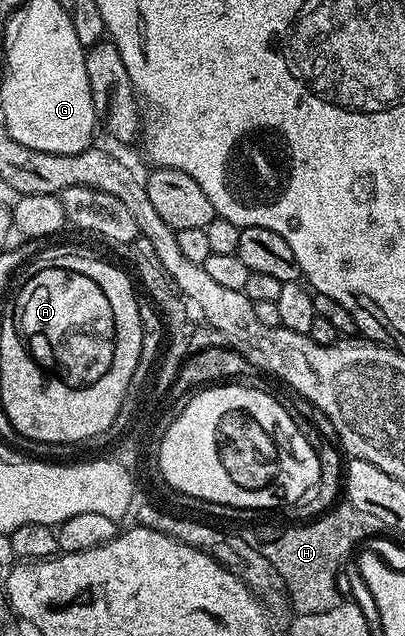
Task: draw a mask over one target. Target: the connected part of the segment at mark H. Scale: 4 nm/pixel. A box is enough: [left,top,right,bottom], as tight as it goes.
[282,502,379,616]

